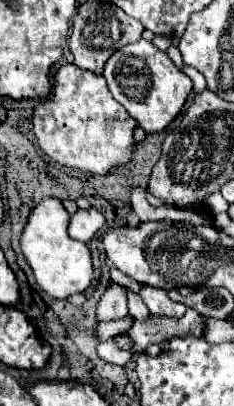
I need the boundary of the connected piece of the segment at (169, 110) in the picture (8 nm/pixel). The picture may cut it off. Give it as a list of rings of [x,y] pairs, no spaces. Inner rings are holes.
[[[136,41],[112,53],[102,73],[108,81],[112,97],[136,119],[146,133],[162,131],[184,107],[192,91],[192,81],[186,77],[164,51],[158,51],[150,41]]]

